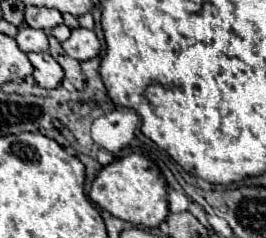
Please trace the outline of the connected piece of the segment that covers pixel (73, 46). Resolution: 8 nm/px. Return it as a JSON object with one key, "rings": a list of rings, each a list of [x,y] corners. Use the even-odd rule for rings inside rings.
{"rings":[[[73,28],[69,40],[61,42],[61,46],[63,46],[67,56],[71,56],[71,58],[75,58],[79,62],[97,56],[99,50],[101,50],[101,44],[99,44],[95,32],[85,30],[85,28]]]}

